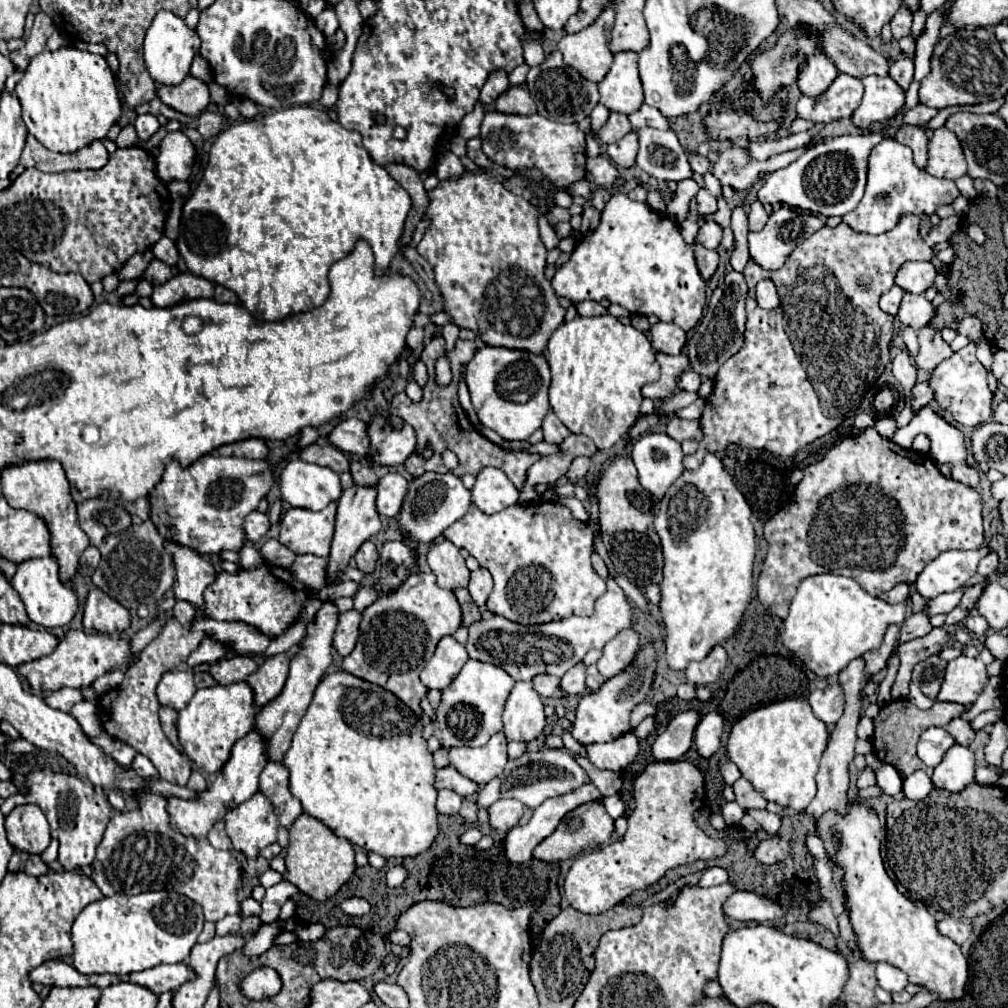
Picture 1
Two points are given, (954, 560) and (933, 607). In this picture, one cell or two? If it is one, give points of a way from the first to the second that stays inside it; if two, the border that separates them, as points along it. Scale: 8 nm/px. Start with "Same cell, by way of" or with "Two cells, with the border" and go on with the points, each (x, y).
Two cells, with the border (927, 600), (933, 599), (933, 597), (941, 596), (943, 593), (952, 593), (957, 589), (966, 587)

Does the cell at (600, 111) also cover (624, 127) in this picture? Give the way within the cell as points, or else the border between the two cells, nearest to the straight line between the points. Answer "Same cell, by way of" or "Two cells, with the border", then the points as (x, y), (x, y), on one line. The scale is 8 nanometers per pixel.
Two cells, with the border (597, 136), (599, 134), (599, 131), (602, 129), (602, 126), (605, 126), (605, 123), (609, 120), (610, 112)

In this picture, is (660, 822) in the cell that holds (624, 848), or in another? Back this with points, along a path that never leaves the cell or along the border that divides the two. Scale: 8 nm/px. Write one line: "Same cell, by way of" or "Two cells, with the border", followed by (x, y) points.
Same cell, by way of (641, 834)

